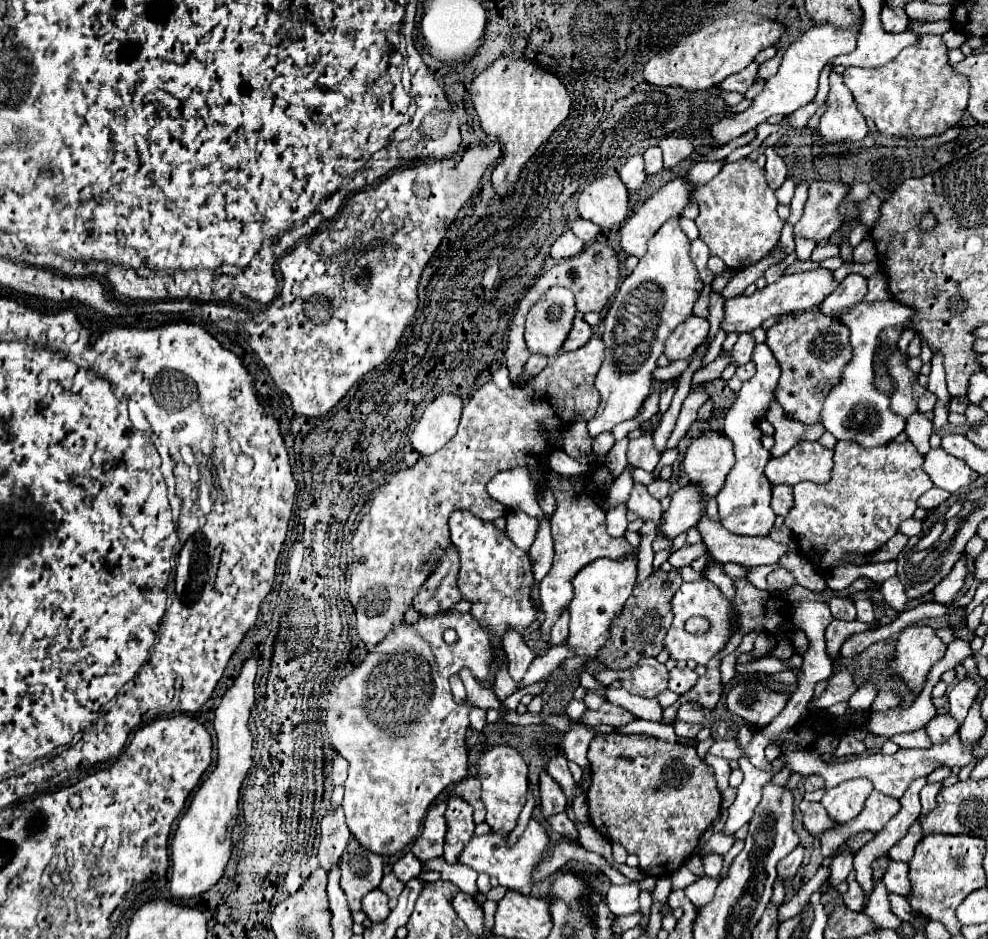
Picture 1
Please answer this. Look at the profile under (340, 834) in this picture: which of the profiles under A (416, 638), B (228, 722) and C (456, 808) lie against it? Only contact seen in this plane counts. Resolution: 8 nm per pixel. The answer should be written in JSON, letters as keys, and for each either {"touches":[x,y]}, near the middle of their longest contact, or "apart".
{"A":{"touches":[346,820]},"B":"apart","C":"apart"}

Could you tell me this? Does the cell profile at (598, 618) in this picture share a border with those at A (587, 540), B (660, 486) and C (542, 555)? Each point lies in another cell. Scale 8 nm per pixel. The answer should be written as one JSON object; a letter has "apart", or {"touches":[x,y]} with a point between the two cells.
{"A":{"touches":[591,563]},"B":"apart","C":"apart"}

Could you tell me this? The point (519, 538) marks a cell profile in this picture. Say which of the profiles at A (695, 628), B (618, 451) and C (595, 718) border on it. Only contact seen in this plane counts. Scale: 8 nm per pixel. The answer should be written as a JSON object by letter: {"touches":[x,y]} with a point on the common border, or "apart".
{"A":"apart","B":"apart","C":"apart"}

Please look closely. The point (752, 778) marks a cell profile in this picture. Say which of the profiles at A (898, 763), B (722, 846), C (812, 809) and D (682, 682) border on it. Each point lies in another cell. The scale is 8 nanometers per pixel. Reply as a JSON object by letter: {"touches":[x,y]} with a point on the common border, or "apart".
{"A":{"touches":[784,760]},"B":{"touches":[726,835]},"C":"apart","D":"apart"}

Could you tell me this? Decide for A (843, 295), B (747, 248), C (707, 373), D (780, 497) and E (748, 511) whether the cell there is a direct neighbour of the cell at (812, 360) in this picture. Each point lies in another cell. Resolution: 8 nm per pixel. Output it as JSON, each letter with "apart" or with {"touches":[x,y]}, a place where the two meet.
{"A":{"touches":[829,316]},"B":"apart","C":"apart","D":"apart","E":{"touches":[779,368]}}

